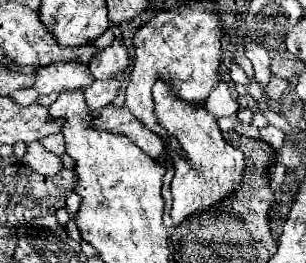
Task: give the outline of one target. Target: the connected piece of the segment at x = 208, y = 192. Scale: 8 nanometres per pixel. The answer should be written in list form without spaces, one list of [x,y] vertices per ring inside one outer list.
[[[156,83],[152,87],[152,99],[158,123],[178,141],[190,159],[190,163],[178,163],[178,159],[174,159],[172,221],[174,225],[180,225],[238,191],[244,171],[244,155],[240,149],[234,149],[222,139],[216,119],[204,109],[204,105],[194,107],[192,103],[182,103],[182,99],[174,99],[174,95],[166,91],[166,83]]]

